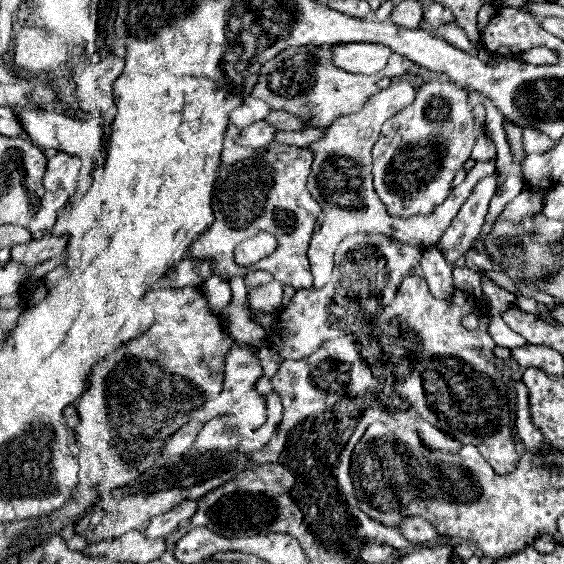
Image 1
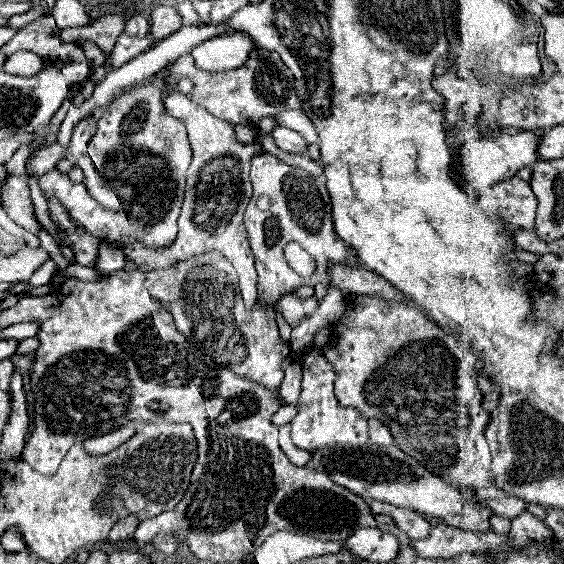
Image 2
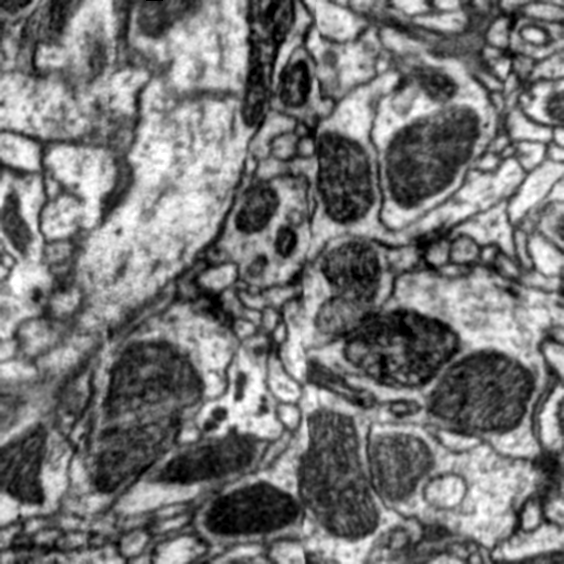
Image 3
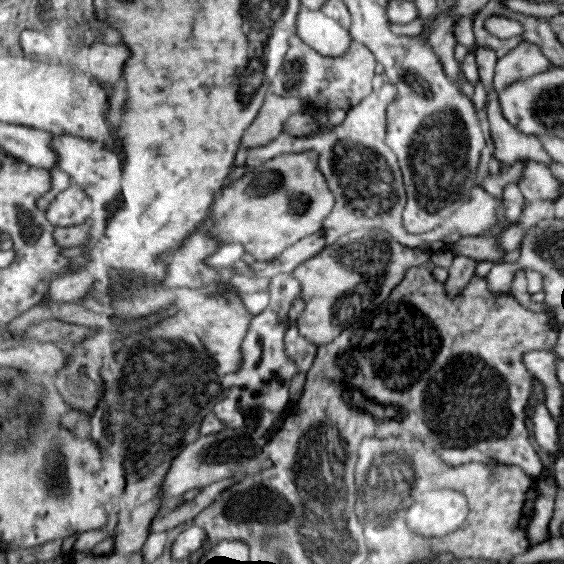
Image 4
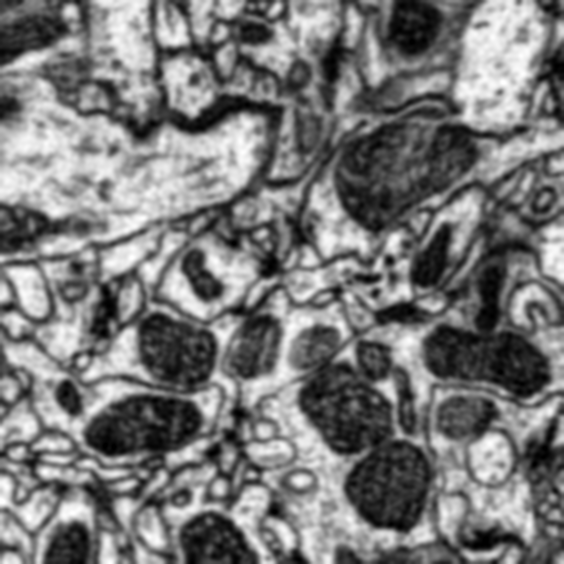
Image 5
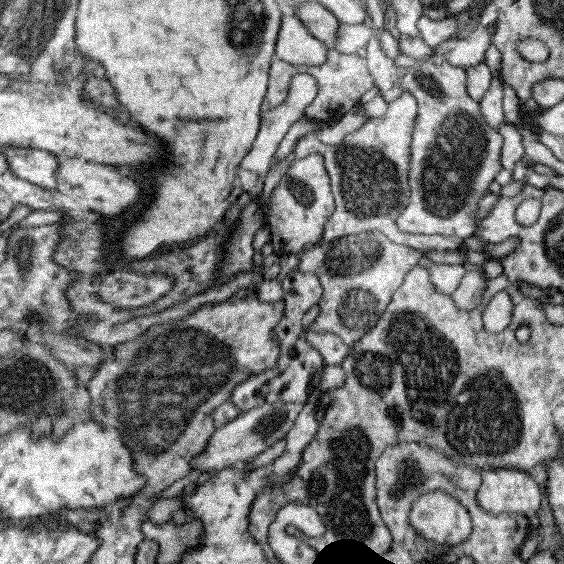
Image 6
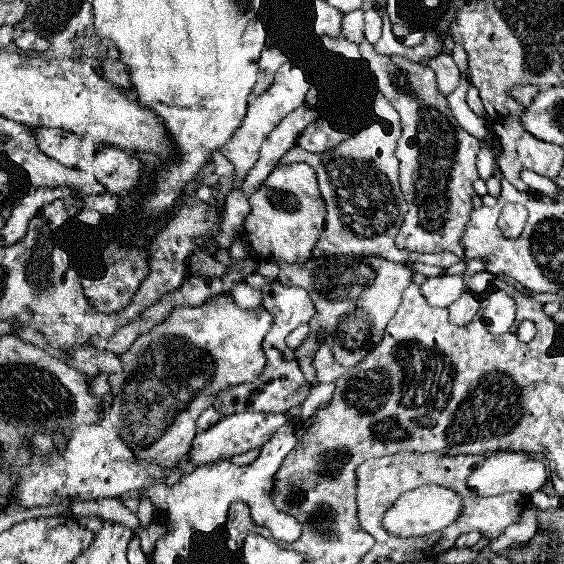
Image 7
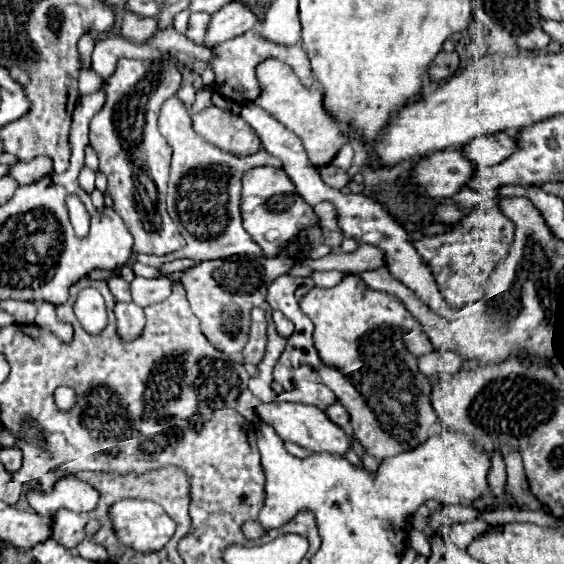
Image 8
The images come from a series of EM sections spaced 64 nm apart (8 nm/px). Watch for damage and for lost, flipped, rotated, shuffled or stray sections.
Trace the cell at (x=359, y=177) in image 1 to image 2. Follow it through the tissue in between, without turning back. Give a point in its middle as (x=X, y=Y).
(x=218, y=185)

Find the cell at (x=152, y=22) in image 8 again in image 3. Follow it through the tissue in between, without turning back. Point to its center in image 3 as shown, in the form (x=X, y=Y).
(x=408, y=0)

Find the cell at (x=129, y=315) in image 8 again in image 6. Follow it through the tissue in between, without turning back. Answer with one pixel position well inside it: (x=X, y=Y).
(x=470, y=292)

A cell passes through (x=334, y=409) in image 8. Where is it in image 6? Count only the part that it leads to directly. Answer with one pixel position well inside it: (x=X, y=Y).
(x=227, y=413)

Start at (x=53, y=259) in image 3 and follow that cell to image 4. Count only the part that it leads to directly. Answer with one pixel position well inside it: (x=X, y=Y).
(x=72, y=237)

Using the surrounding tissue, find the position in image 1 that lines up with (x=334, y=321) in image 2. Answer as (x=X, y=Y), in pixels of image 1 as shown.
(x=220, y=306)

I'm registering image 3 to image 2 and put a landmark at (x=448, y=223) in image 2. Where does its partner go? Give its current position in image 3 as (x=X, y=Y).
(x=119, y=234)

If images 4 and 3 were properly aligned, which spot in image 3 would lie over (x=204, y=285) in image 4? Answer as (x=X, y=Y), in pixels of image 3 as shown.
(x=202, y=301)

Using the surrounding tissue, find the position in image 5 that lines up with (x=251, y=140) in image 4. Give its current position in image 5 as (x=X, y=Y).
(x=153, y=234)

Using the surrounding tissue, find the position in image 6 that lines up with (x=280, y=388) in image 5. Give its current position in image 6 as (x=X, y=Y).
(x=402, y=283)

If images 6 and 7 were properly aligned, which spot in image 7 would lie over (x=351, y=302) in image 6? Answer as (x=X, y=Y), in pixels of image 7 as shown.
(x=346, y=325)

